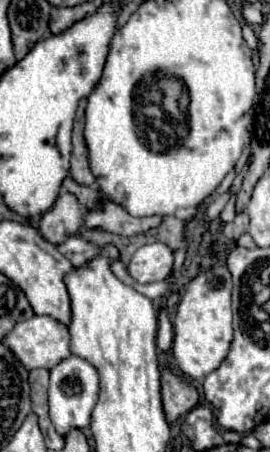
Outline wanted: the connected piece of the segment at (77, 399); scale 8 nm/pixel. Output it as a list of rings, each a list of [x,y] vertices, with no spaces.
[[[69,355],[67,359],[59,361],[51,369],[51,379],[49,379],[49,417],[57,429],[59,435],[65,435],[69,429],[77,427],[83,429],[89,425],[91,411],[97,403],[97,393],[99,393],[99,375],[93,365],[77,355]]]

